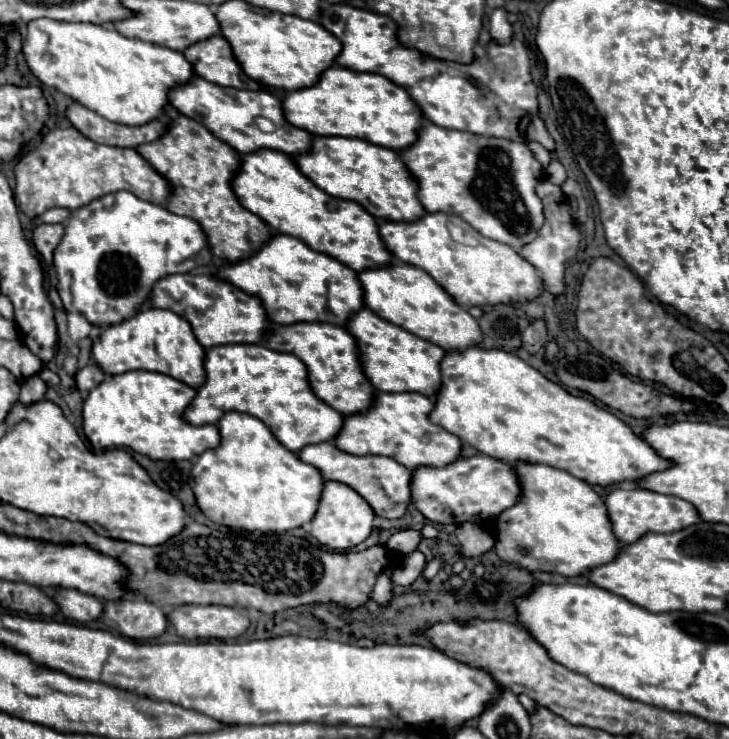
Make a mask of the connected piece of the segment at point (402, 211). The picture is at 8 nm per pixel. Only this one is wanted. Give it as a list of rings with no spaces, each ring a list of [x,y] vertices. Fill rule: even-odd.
[[[314,137],[312,149],[306,155],[298,155],[296,163],[300,171],[322,191],[332,197],[360,203],[380,221],[412,223],[428,213],[418,201],[418,181],[400,159],[400,153],[394,149],[378,147],[362,139]]]

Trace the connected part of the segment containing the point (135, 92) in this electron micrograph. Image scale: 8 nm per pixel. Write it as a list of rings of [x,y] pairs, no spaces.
[[[36,19],[24,29],[24,57],[30,71],[48,87],[54,87],[108,121],[122,125],[146,125],[164,115],[168,91],[194,77],[192,65],[180,51],[148,41],[128,39],[112,25],[64,23]]]

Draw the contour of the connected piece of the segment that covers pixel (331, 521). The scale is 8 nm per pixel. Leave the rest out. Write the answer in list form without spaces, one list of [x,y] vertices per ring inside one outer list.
[[[326,481],[320,507],[316,511],[316,517],[312,519],[312,537],[318,539],[322,545],[334,551],[346,551],[362,543],[374,529],[374,509],[368,505],[364,497],[360,497],[352,487],[340,483],[340,481]]]

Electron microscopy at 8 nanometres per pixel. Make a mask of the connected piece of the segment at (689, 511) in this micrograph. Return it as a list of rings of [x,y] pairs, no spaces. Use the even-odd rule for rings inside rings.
[[[614,489],[604,501],[610,513],[612,529],[622,545],[636,543],[646,533],[674,533],[700,521],[700,515],[692,503],[648,489]]]

